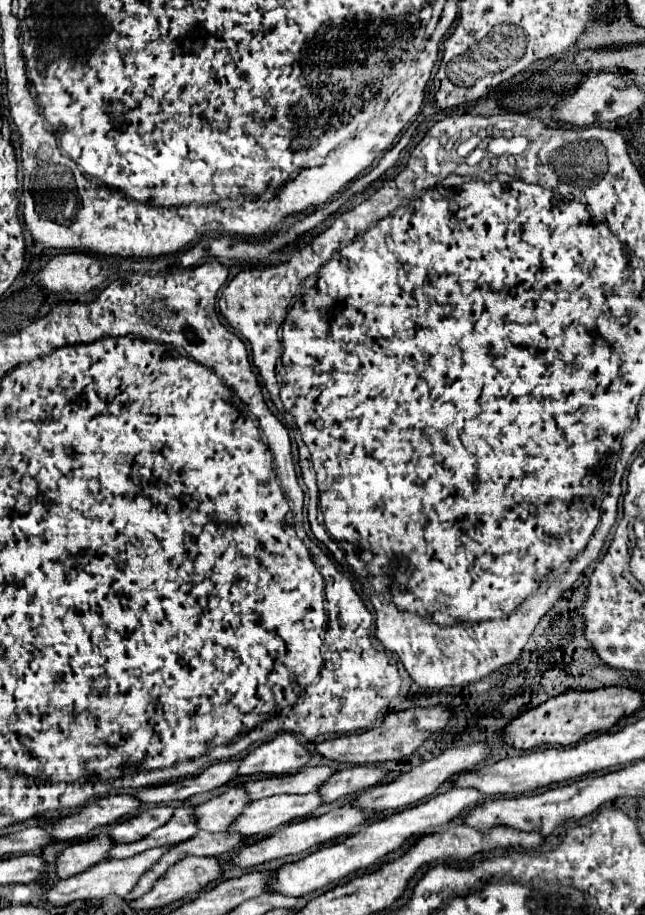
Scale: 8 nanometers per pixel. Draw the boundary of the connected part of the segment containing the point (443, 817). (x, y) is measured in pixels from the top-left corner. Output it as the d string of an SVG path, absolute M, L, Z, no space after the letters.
M455 787L455 789L449 789L447 793L431 797L429 801L419 803L419 805L415 805L411 809L401 811L401 813L395 813L395 815L391 815L387 819L373 821L367 827L363 825L355 835L349 835L341 843L317 849L317 851L309 853L307 857L295 861L295 863L287 863L287 865L279 867L277 869L277 881L273 883L271 891L279 891L279 893L291 895L291 897L303 897L303 895L309 895L309 893L313 893L313 891L317 891L321 887L339 883L339 881L343 881L345 877L349 877L349 875L353 875L357 871L365 871L365 869L369 869L373 865L379 865L383 857L387 857L389 853L397 851L399 847L403 847L403 843L409 841L411 837L421 837L429 829L447 825L449 821L459 817L463 809L483 803L483 799L485 799L485 795L479 789Z

